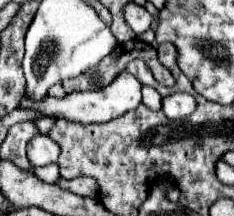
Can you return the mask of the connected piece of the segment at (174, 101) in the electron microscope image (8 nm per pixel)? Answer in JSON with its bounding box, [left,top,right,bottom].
[162,92,196,121]

